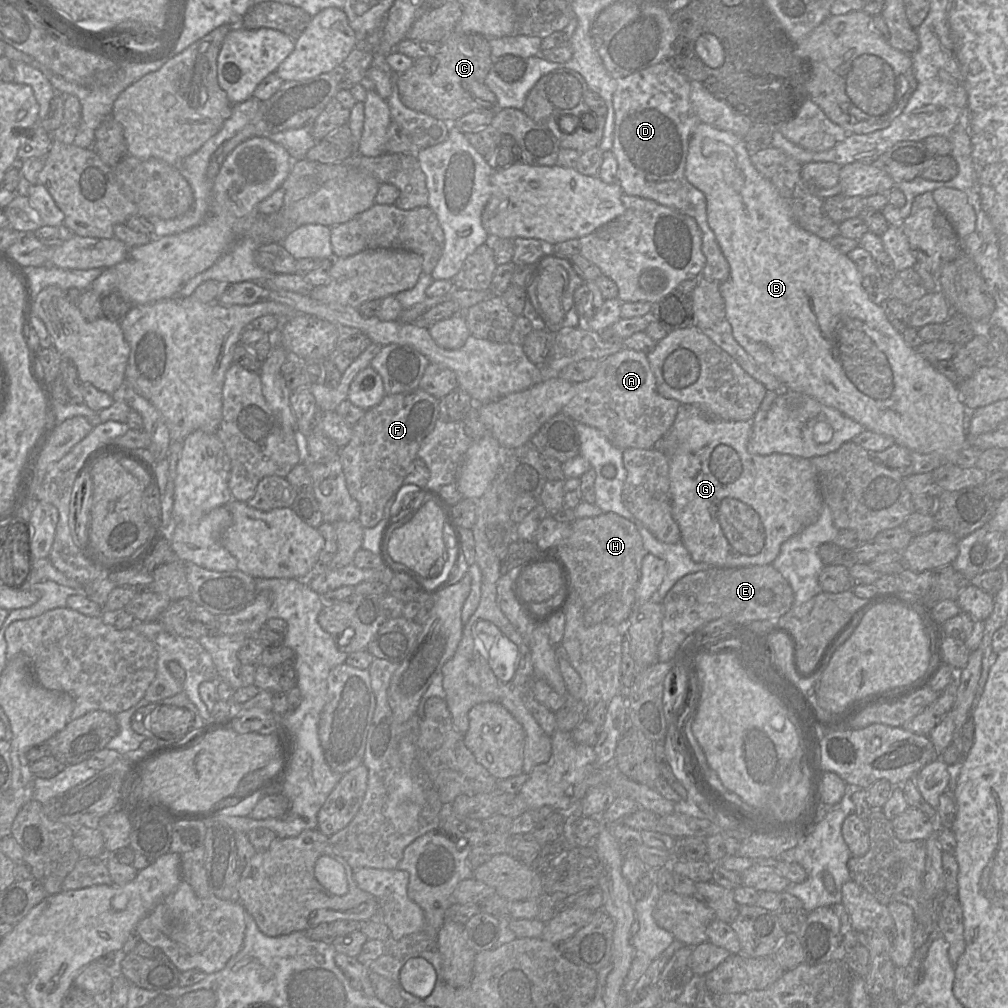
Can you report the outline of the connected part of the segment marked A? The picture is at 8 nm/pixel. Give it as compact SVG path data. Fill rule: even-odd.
M627 347L600 360L591 379L573 386L574 395L561 412L574 421L597 428L621 450L656 447L672 427L681 405L658 393L647 353Z

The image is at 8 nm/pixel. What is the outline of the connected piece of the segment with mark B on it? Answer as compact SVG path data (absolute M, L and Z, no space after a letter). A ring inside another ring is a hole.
M701 122L689 141L685 166L686 179L705 194L707 222L729 263L729 277L720 283L719 288L725 303L726 317L736 341L760 368L775 376L782 383L784 389L804 393L860 423L865 430L892 437L896 444L906 447L911 452L921 454L935 452L940 455L942 463L956 463L957 454L968 443L966 423L969 415L957 385L936 370L916 349L910 347L903 339L902 334L887 320L882 307L869 299L862 286L863 277L855 263L846 254L836 250L828 240L822 239L797 225L784 198L776 187L757 171L750 157L743 138Z

